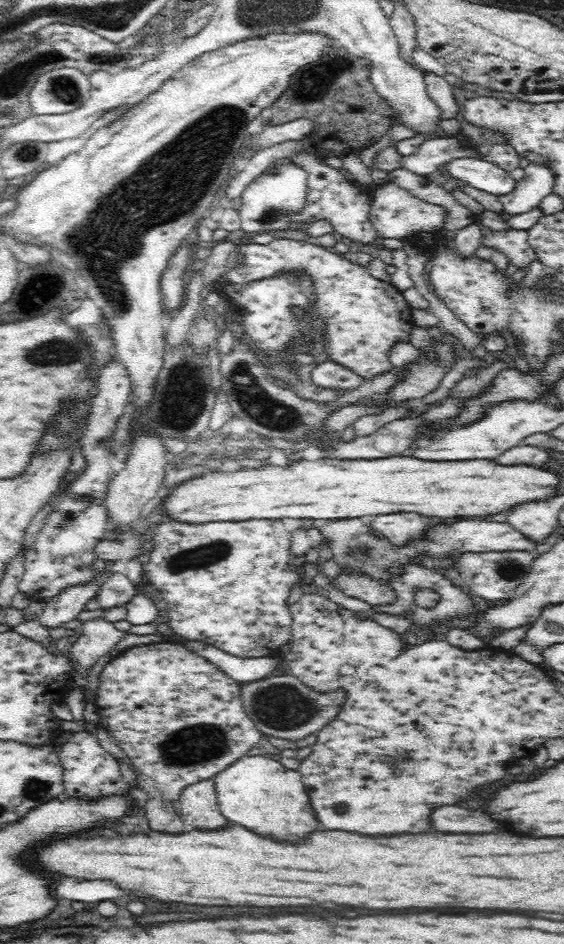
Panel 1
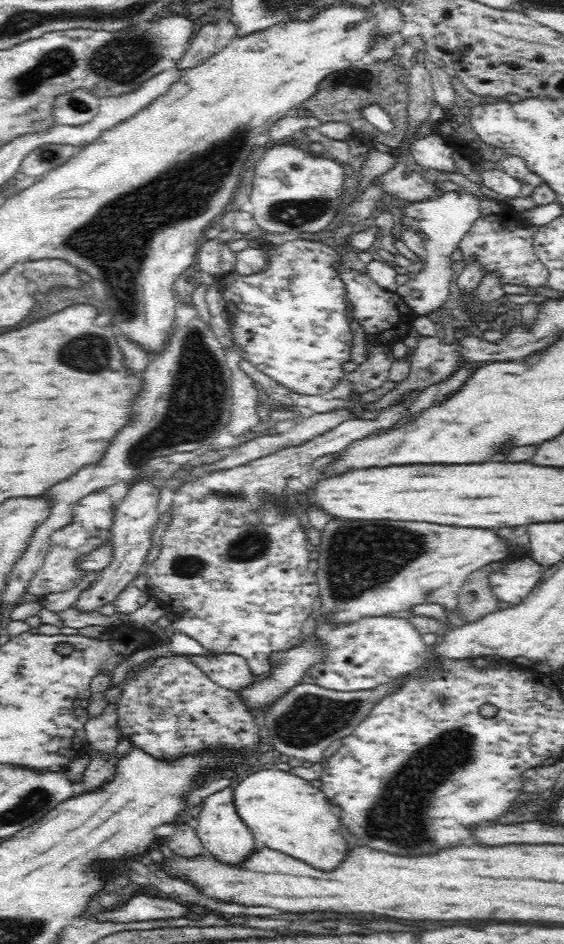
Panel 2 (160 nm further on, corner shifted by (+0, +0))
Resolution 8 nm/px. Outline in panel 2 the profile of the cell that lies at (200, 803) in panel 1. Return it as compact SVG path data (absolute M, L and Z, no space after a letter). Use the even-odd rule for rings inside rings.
M228 787L224 790L218 790L214 794L208 794L202 798L200 806L198 806L198 816L196 816L196 834L200 836L202 844L212 850L218 858L240 858L240 854L244 854L244 850L248 850L248 846L252 846L252 838L248 827L240 820L233 808L232 790Z

